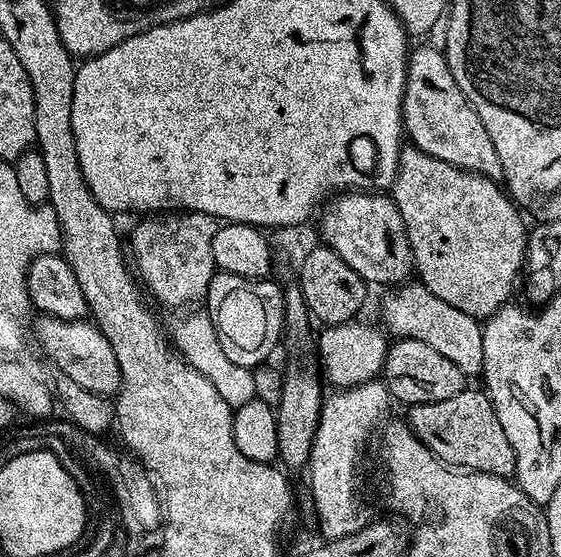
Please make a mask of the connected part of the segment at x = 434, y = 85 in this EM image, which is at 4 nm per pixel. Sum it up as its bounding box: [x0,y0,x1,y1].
[402,61,502,181]

